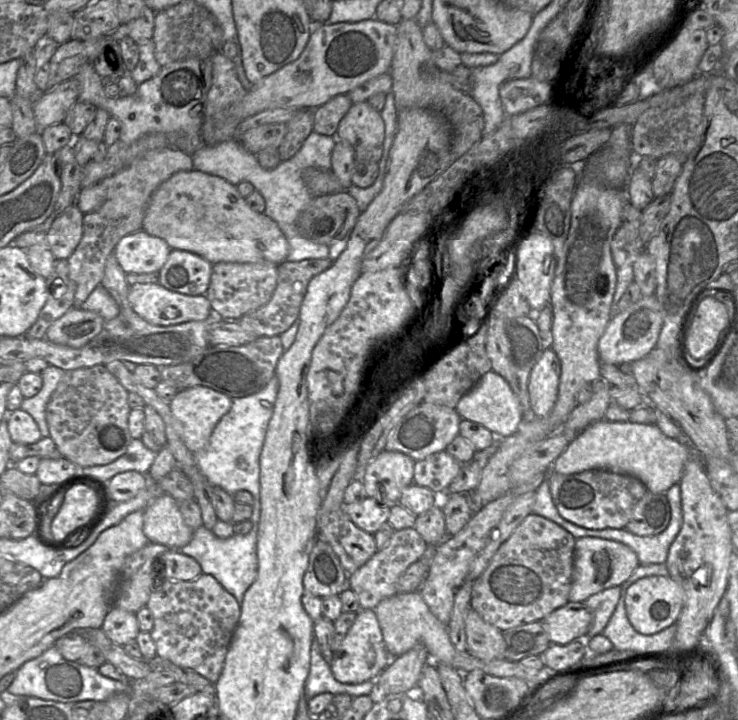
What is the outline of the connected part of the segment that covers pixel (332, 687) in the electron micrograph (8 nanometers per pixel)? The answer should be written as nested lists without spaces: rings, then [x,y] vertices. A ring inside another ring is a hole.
[[[313,635],[310,650],[310,669],[305,683],[305,693],[308,700],[325,692],[332,695],[349,694],[353,698],[370,695],[373,686],[374,681],[366,681],[360,684],[338,682],[332,674],[330,665],[324,660],[319,643]]]

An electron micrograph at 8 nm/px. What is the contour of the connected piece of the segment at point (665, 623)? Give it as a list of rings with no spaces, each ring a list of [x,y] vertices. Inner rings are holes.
[[[669,575],[649,576],[637,580],[626,593],[625,608],[633,628],[644,635],[653,635],[676,623],[684,605],[680,585]]]

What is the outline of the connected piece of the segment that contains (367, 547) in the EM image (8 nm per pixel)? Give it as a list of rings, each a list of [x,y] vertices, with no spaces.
[[[341,508],[317,520],[317,540],[331,546],[347,575],[378,551],[374,535],[357,527]]]

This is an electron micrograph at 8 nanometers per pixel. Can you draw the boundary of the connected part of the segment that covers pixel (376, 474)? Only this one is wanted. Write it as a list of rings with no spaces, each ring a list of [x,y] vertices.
[[[383,450],[363,473],[367,497],[389,508],[398,504],[402,491],[413,483],[414,465],[415,461],[403,453]]]

